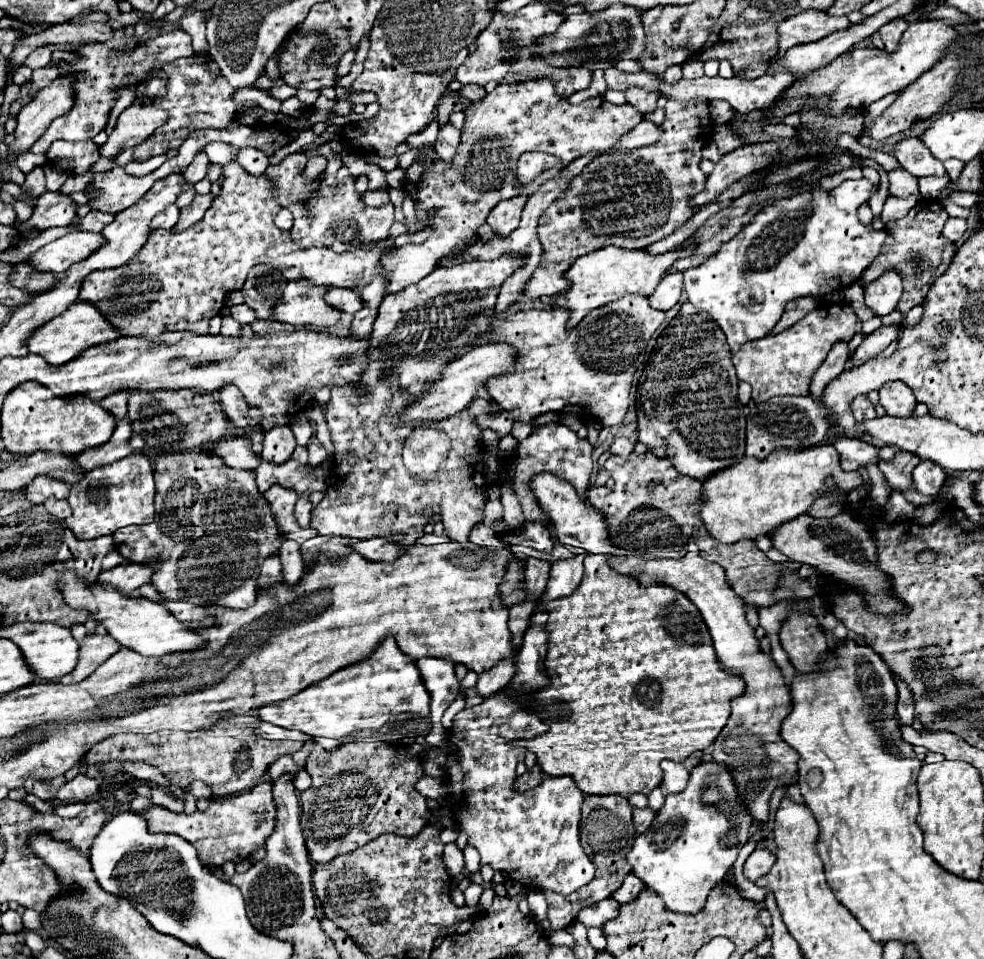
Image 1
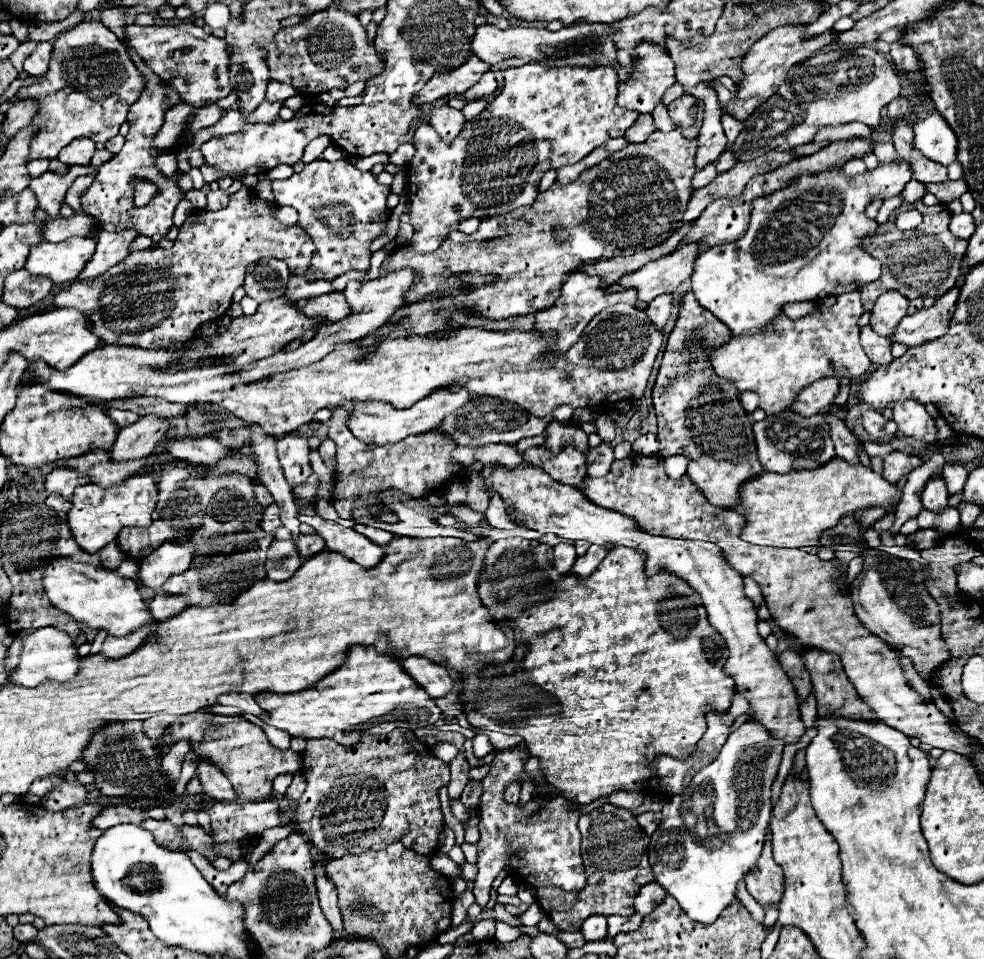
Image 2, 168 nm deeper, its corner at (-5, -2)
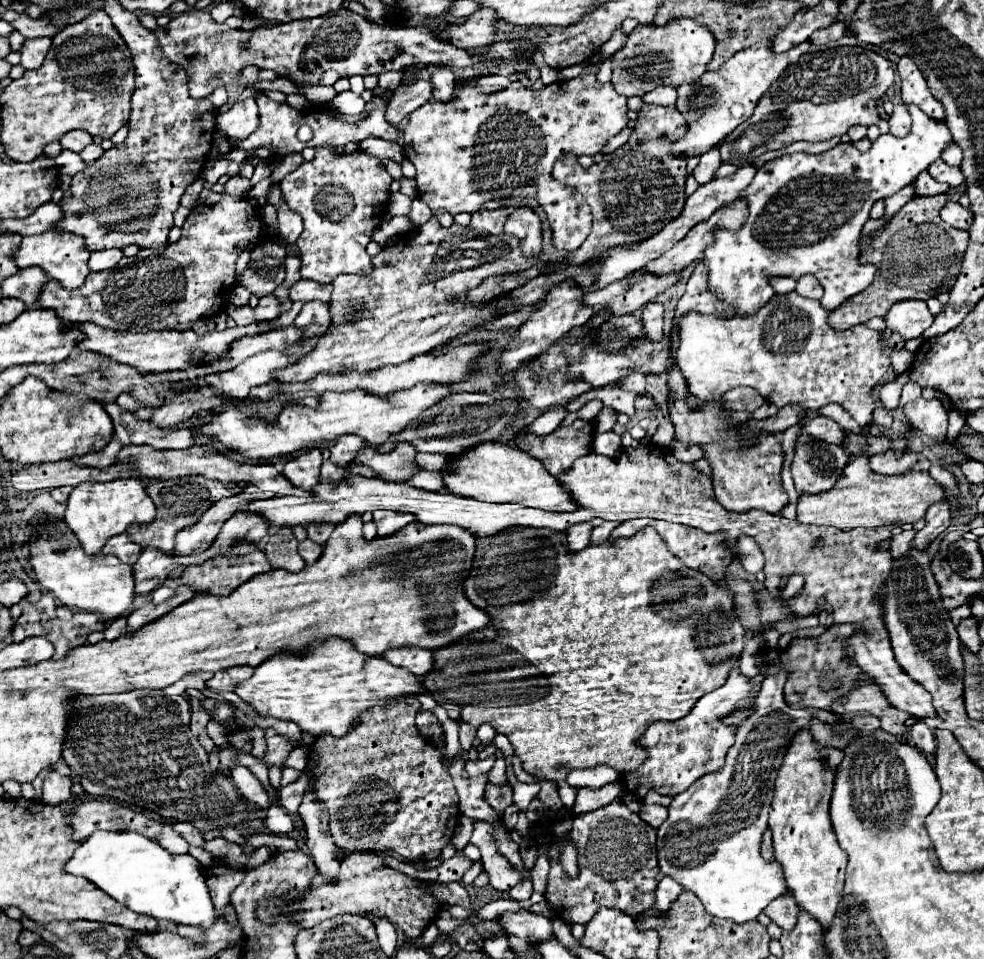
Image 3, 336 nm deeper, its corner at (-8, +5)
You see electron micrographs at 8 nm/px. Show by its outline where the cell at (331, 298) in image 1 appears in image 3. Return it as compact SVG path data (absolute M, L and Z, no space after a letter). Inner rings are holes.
M300 279L290 289L290 299L292 301L302 301L302 303L310 303L310 301L330 303L330 295L332 295L330 285L318 285L318 283L306 281L306 279Z

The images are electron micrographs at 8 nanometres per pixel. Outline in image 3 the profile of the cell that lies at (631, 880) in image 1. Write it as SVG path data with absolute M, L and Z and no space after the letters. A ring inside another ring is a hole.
M664 877L664 879L658 883L656 891L654 891L656 901L654 901L652 909L660 911L660 913L666 911L666 909L670 909L670 905L676 901L678 893L682 893L682 891L684 891L684 889L682 889L672 877Z

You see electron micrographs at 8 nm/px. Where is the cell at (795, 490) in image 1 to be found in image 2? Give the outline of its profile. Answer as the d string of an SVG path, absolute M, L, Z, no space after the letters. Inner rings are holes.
M833 458L829 464L817 470L797 470L789 474L763 472L761 476L743 484L741 492L737 512L747 518L741 538L751 544L781 548L817 546L819 536L825 530L835 528L841 518L873 506L893 512L901 502L901 490L887 482L881 474L875 474L861 462L847 464L839 458Z

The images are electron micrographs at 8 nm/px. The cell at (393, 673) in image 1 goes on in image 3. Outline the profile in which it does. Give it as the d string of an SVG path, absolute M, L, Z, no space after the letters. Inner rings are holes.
M330 637L324 643L312 643L306 651L308 653L304 657L294 657L294 653L280 653L278 657L266 659L260 667L256 667L256 673L254 677L250 677L250 681L238 685L236 695L242 701L250 703L260 715L294 721L302 729L302 733L310 733L314 737L322 733L332 733L336 737L342 737L350 731L354 719L366 709L372 709L376 705L386 705L390 701L398 701L400 697L408 697L416 693L428 695L422 681L416 675L412 675L408 669L394 667L382 657L364 655L356 651L354 643L346 639Z

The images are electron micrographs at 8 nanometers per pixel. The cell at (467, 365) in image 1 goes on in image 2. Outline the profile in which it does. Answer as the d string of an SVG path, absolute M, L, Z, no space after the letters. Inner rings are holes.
M455 388L455 390L435 390L431 396L425 396L423 400L415 402L407 410L395 410L391 404L385 402L367 402L367 404L355 404L349 412L347 428L353 432L355 438L367 444L383 446L383 444L395 444L401 442L403 438L411 434L425 434L431 432L435 426L443 422L447 414L453 414L461 406L469 402L469 392L465 388Z

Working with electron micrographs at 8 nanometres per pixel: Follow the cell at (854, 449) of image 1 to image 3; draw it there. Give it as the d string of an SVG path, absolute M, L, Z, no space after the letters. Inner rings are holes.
M824 415L810 419L802 427L802 433L810 433L812 437L818 437L820 441L830 441L830 443L836 443L836 445L842 445L842 441L846 437L846 431L834 419L824 417Z

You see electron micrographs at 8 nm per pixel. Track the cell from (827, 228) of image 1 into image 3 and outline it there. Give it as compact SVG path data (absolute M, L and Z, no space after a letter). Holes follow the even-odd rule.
M906 105L912 115L912 131L908 137L898 139L894 135L880 135L872 149L860 153L852 143L838 143L836 147L820 153L792 153L766 161L754 181L744 189L740 197L746 197L750 215L744 227L738 233L718 231L714 243L704 251L704 267L708 271L708 287L724 305L732 305L736 315L748 317L762 309L770 297L774 297L774 289L770 285L770 277L792 277L800 279L804 275L814 275L824 287L822 307L836 309L848 297L866 289L876 275L872 265L862 265L858 255L858 237L862 233L864 223L868 221L870 207L878 199L886 199L900 191L904 185L916 181L916 177L928 169L932 161L942 157L942 151L948 149L954 139L944 121L928 117L916 105Z

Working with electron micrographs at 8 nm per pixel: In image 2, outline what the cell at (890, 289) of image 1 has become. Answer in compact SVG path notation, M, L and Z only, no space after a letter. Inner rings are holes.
M899 292L883 294L871 310L871 328L883 338L891 338L895 334L893 330L899 326L899 320L907 316L907 306L909 300Z

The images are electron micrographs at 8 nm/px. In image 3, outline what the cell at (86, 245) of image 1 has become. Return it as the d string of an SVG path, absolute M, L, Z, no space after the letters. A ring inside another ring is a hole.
M50 231L50 233L42 233L40 237L24 237L24 241L16 253L16 263L18 263L18 267L38 265L52 279L60 281L66 289L76 289L84 283L86 275L90 273L88 257L90 257L90 251L86 249L84 237L66 233L66 231Z

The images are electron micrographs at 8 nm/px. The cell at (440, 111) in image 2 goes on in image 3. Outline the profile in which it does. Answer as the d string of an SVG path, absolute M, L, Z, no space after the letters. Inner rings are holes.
M438 69L432 75L432 85L434 85L434 99L436 101L450 101L454 97L454 89L456 89L456 79L452 75L450 69Z

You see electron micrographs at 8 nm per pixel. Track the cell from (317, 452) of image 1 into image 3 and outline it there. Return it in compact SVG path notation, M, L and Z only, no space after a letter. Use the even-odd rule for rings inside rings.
M342 435L334 441L334 445L330 447L330 459L338 465L338 467L346 467L352 457L358 453L358 449L364 445L364 441L360 437L354 435Z

